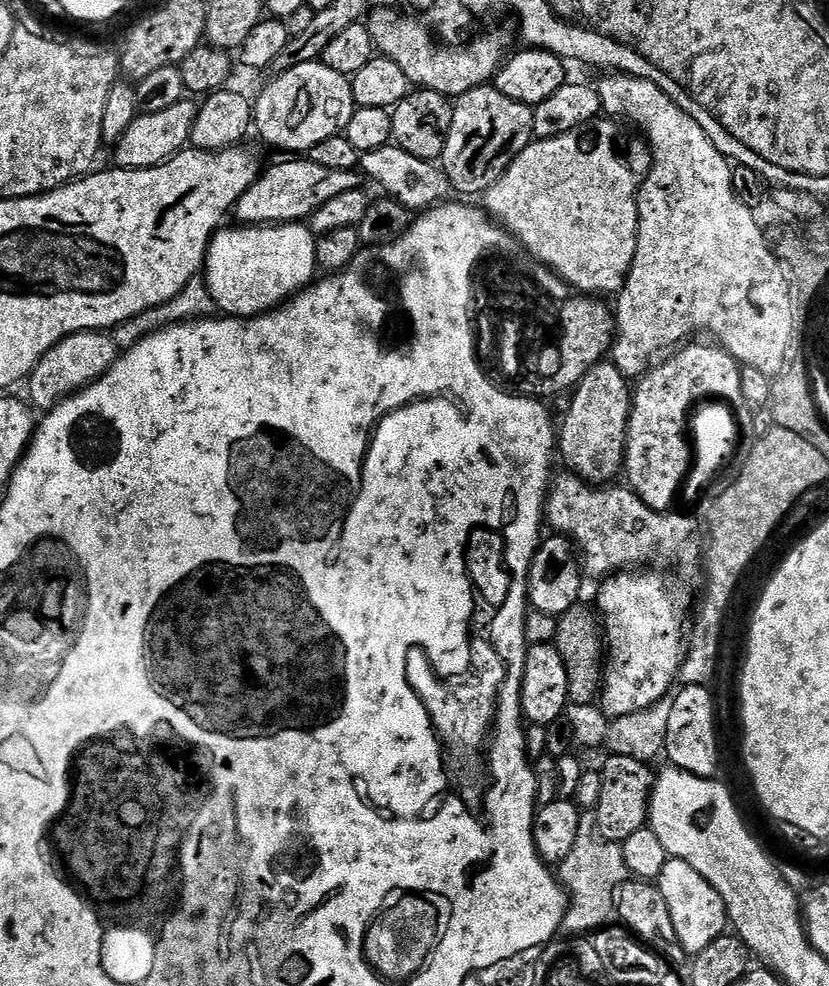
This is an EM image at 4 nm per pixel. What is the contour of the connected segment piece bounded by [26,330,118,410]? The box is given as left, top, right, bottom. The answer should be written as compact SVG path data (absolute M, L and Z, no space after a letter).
M76 332L74 335L62 339L49 350L36 364L35 370L26 381L29 401L33 407L50 410L61 400L75 395L81 388L85 388L99 380L108 372L118 358L118 351L111 337L104 332Z

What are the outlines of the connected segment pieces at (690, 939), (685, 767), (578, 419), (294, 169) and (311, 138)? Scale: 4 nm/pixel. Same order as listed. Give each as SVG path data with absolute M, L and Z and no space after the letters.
M668 858L658 877L660 884L659 899L663 900L665 906L670 910L670 922L674 922L674 934L676 941L683 946L689 957L697 956L710 942L725 935L729 927L728 911L714 886L694 870L684 860Z
M683 685L680 688L681 692L677 691L674 695L674 708L670 713L670 722L666 729L666 740L664 752L666 753L667 763L673 768L679 768L682 772L689 772L698 778L706 778L707 780L713 779L717 775L716 771L720 768L720 740L716 737L716 700L712 697L713 689L711 687L704 687L702 685Z
M611 362L595 364L587 374L580 379L571 393L572 401L568 404L568 413L564 421L558 424L558 452L564 455L571 471L581 480L588 481L593 486L608 486L613 483L616 475L621 475L624 468L624 453L628 446L628 415L632 413L633 393L629 381L617 370Z
M286 158L273 168L265 167L249 186L246 194L236 203L234 216L244 226L262 224L294 224L307 221L330 198L338 198L338 194L346 194L346 190L361 187L362 179L359 171L326 170L326 166L318 166L307 158Z
M322 60L299 63L290 70L277 73L254 102L254 128L267 142L290 154L304 154L326 138L343 133L355 112L351 79L332 70Z

